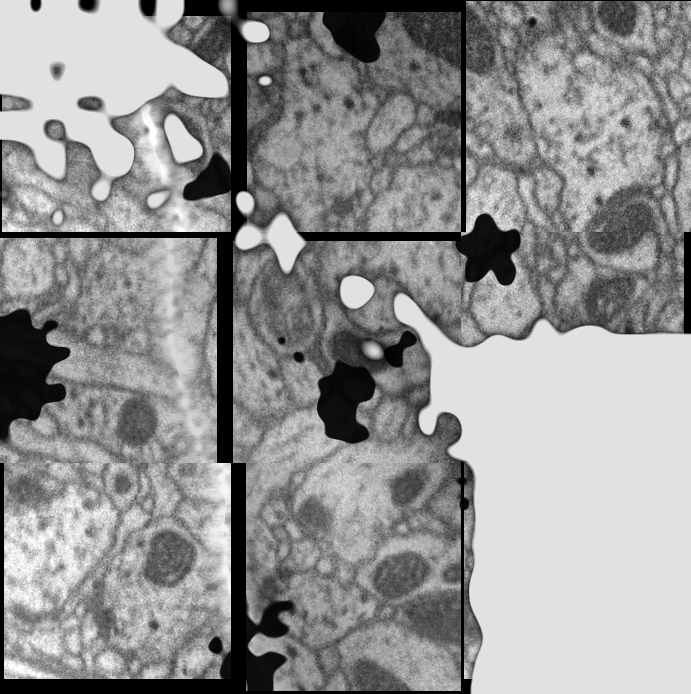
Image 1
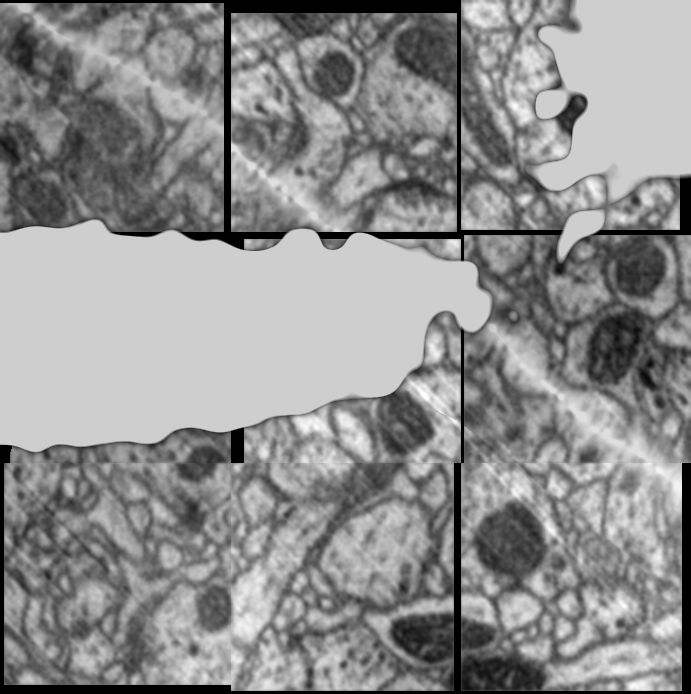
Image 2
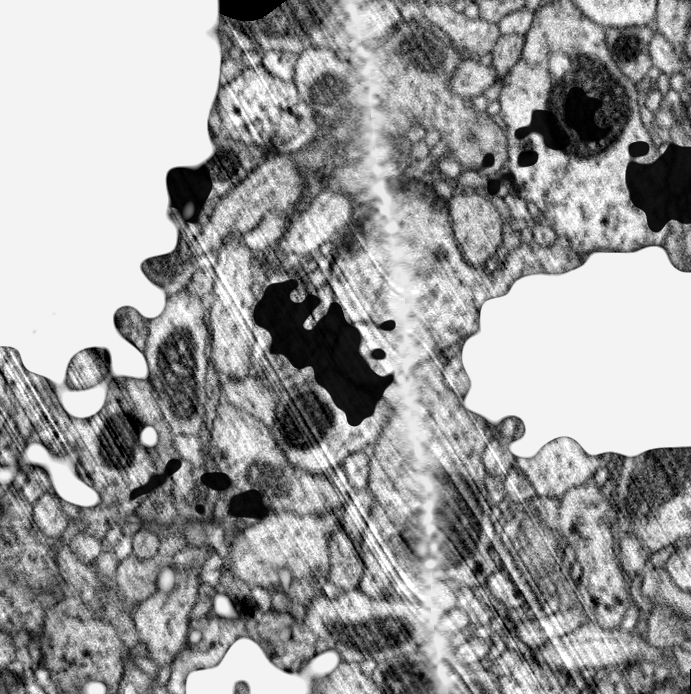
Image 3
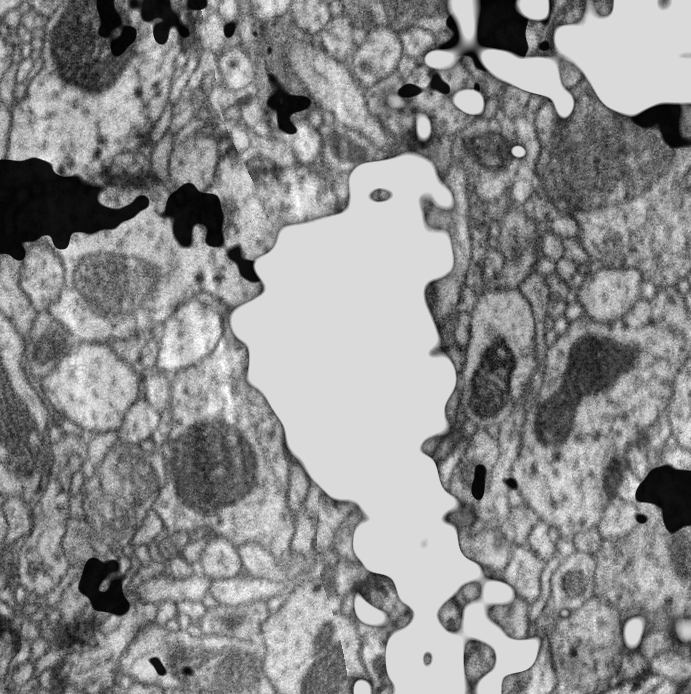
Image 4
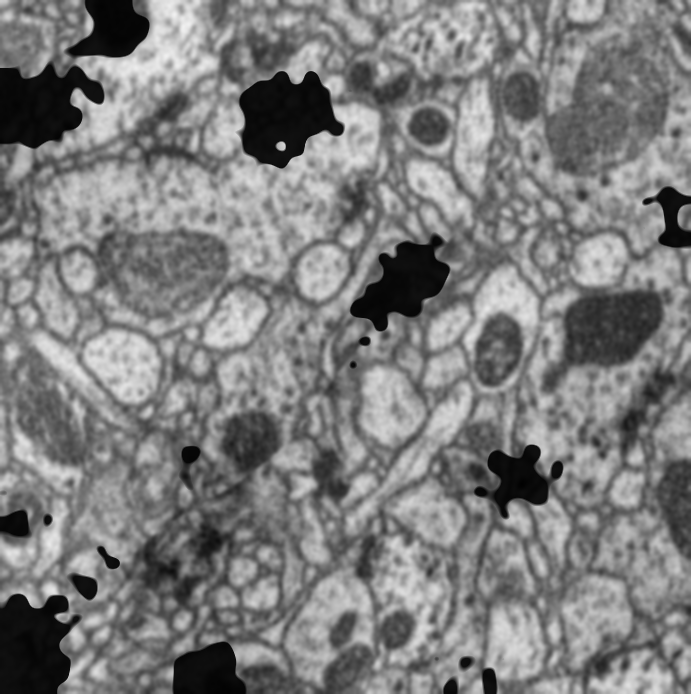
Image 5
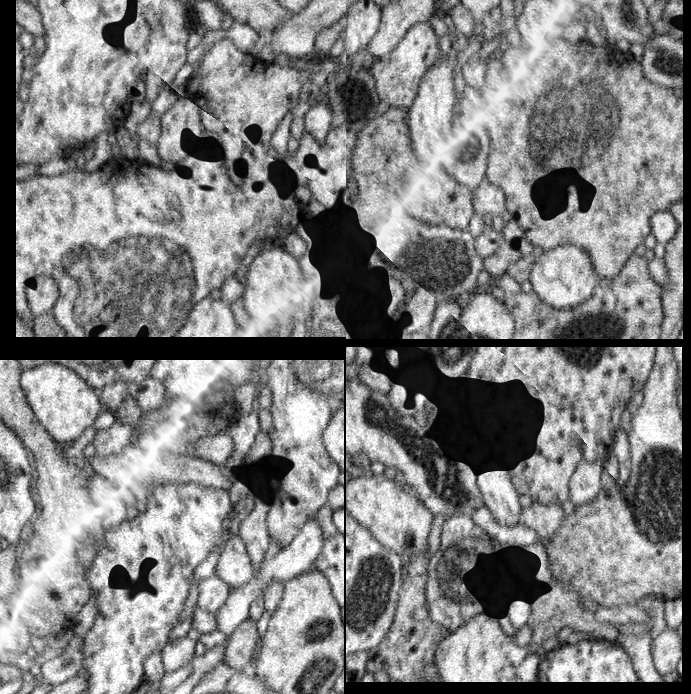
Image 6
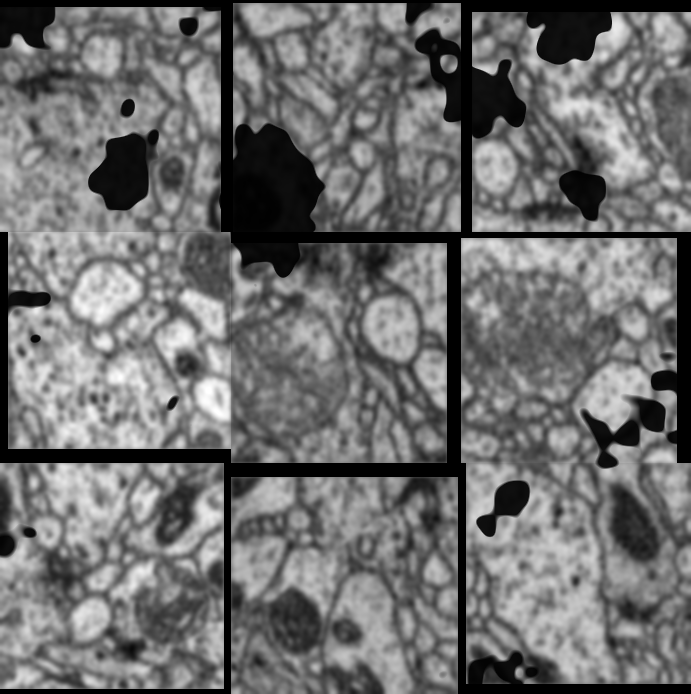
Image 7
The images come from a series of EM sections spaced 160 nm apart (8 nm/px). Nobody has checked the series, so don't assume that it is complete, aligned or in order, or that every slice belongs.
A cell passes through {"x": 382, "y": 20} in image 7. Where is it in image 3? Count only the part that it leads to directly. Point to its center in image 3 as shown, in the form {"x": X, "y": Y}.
{"x": 378, "y": 18}

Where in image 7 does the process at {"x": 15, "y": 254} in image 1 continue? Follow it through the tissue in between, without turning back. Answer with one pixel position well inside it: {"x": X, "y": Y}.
{"x": 106, "y": 289}

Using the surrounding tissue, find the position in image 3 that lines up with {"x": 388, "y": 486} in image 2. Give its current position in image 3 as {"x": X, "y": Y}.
{"x": 319, "y": 479}

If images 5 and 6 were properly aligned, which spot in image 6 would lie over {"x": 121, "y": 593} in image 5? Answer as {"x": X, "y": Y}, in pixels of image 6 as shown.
{"x": 84, "y": 614}

